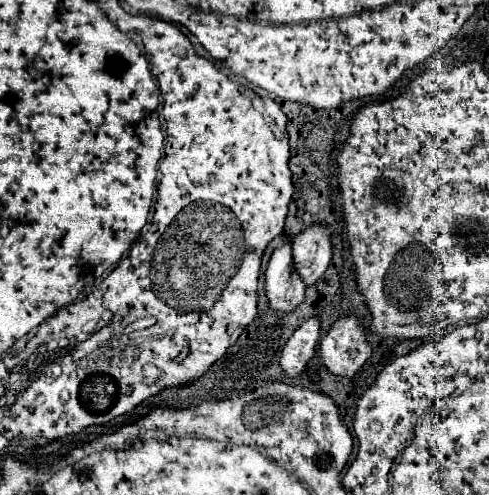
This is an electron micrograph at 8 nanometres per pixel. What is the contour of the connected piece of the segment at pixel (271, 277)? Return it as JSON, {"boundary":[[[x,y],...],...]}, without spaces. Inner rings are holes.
{"boundary":[[[287,240],[279,248],[275,248],[265,270],[267,298],[271,306],[279,312],[289,312],[297,304],[301,304],[307,288],[303,278],[295,270],[291,246],[293,240]]]}

